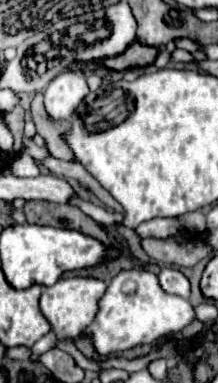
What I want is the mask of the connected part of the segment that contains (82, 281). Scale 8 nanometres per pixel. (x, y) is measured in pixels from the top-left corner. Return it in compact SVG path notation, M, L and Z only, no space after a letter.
M82 276L62 278L54 286L42 288L40 310L42 310L44 318L50 322L52 332L60 340L66 340L66 338L74 340L84 332L84 328L98 314L98 300L104 296L104 290L106 290L106 284L102 280L96 280L96 278L82 278Z

